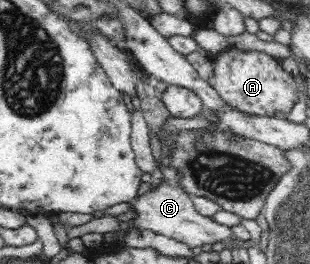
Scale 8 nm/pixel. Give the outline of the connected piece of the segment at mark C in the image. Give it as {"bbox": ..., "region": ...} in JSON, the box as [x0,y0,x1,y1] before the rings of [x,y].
{"bbox":[132,181,232,248],"region":[[[166,181],[158,188],[132,202],[132,208],[137,211],[138,217],[135,218],[137,228],[147,228],[153,230],[156,234],[164,234],[168,237],[180,240],[190,248],[200,247],[202,244],[214,244],[226,238],[232,238],[226,225],[216,223],[212,217],[200,215],[193,206],[191,199],[184,190],[176,183]]]}

